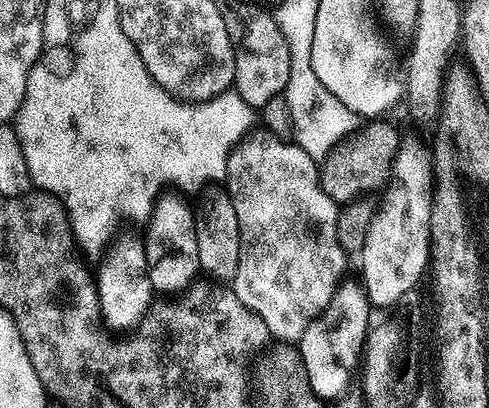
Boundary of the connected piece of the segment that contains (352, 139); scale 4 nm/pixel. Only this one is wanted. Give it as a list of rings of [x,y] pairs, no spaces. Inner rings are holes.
[[[369,119],[340,141],[319,165],[321,186],[338,206],[376,194],[388,186],[393,175],[393,164],[400,151],[403,133],[389,119]]]

